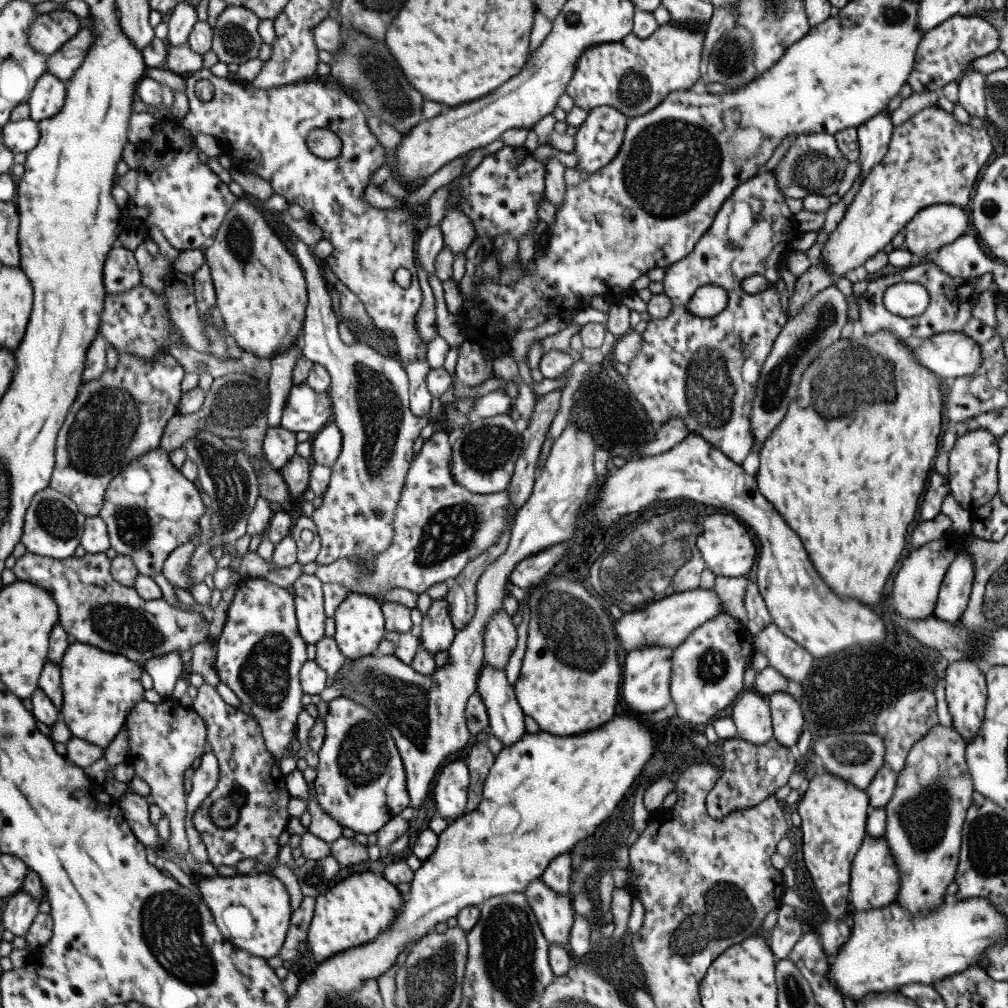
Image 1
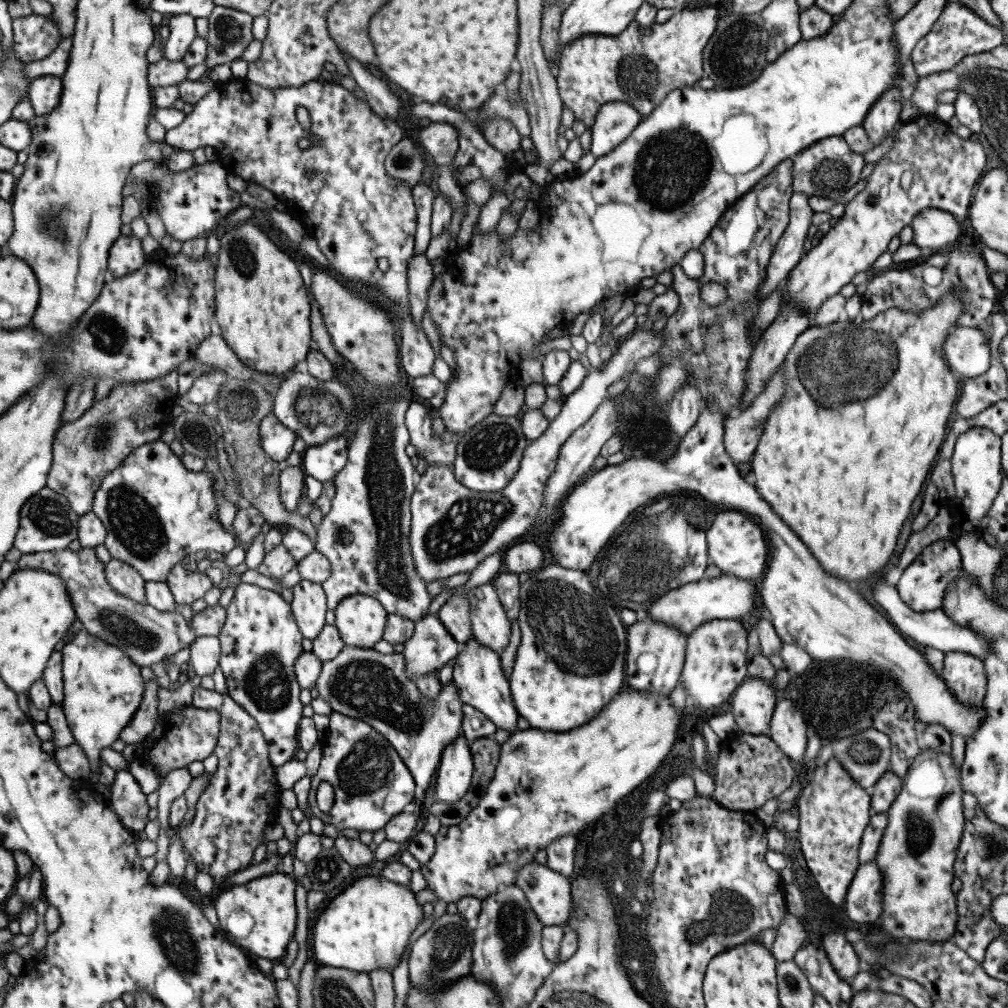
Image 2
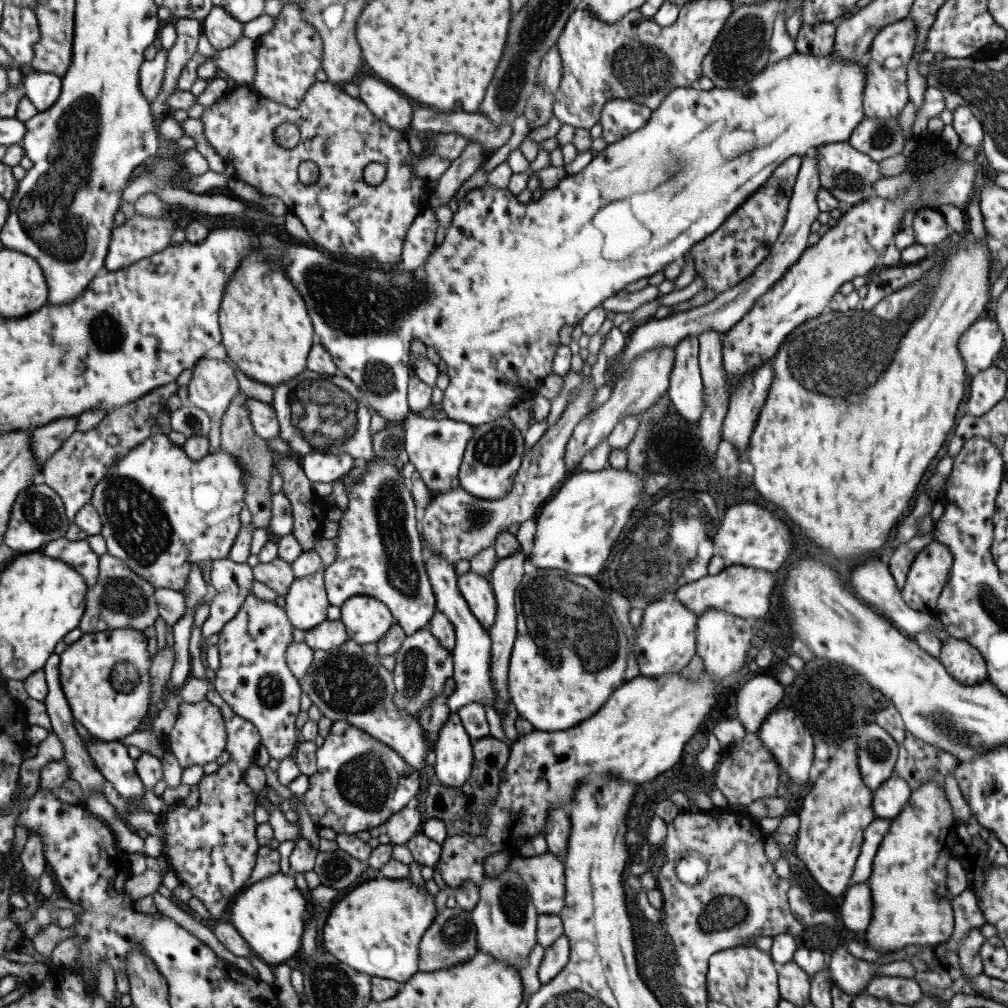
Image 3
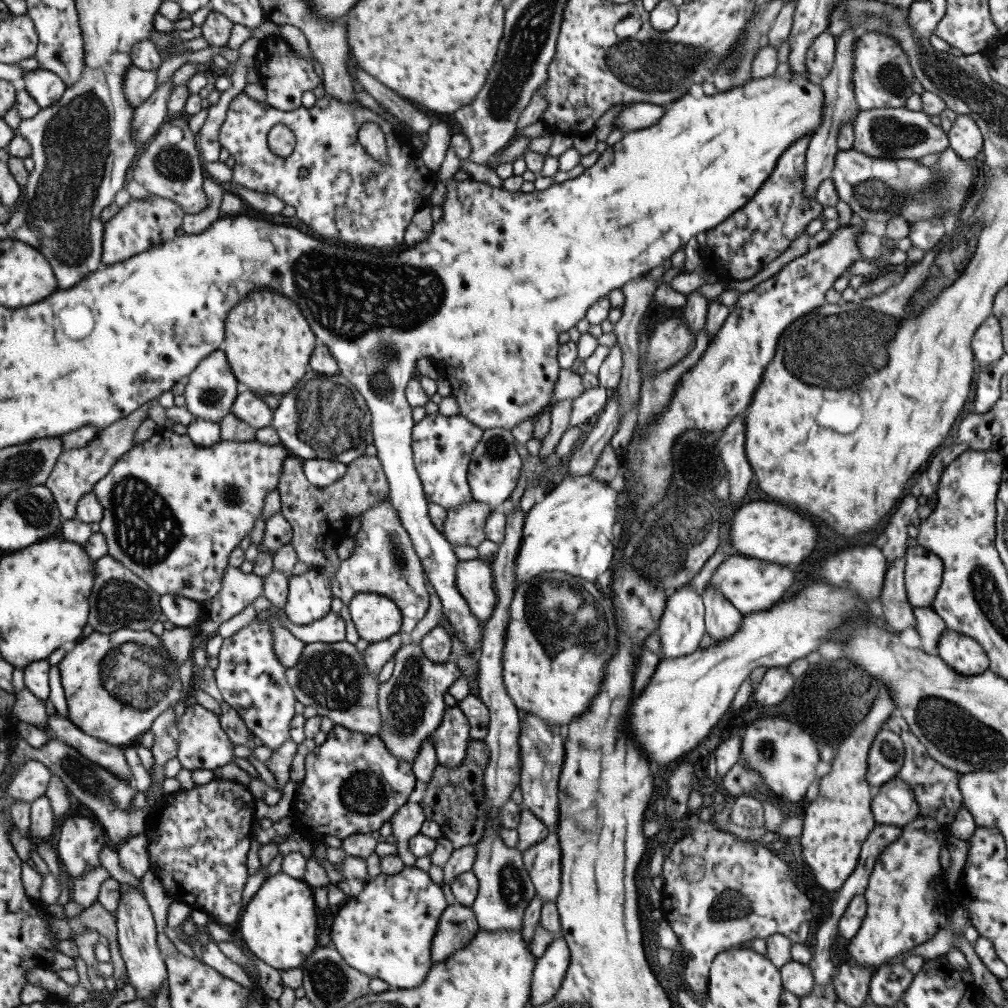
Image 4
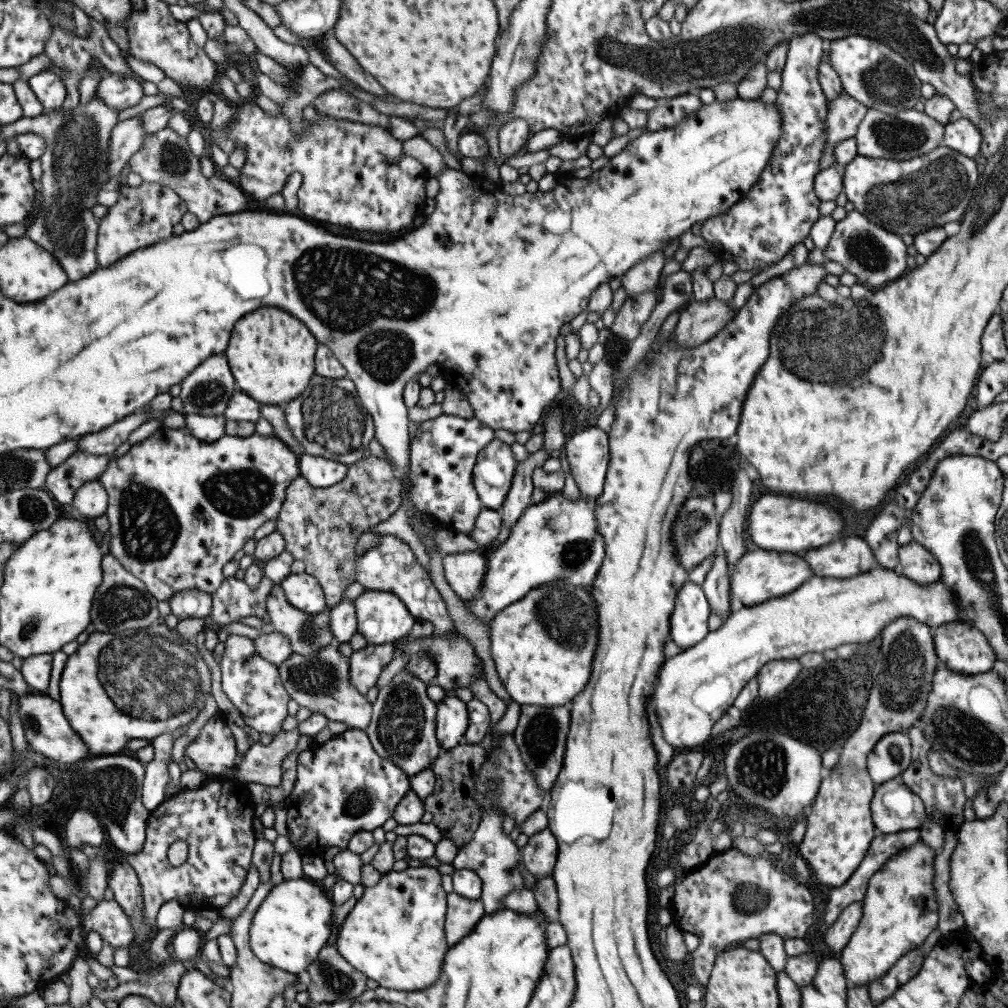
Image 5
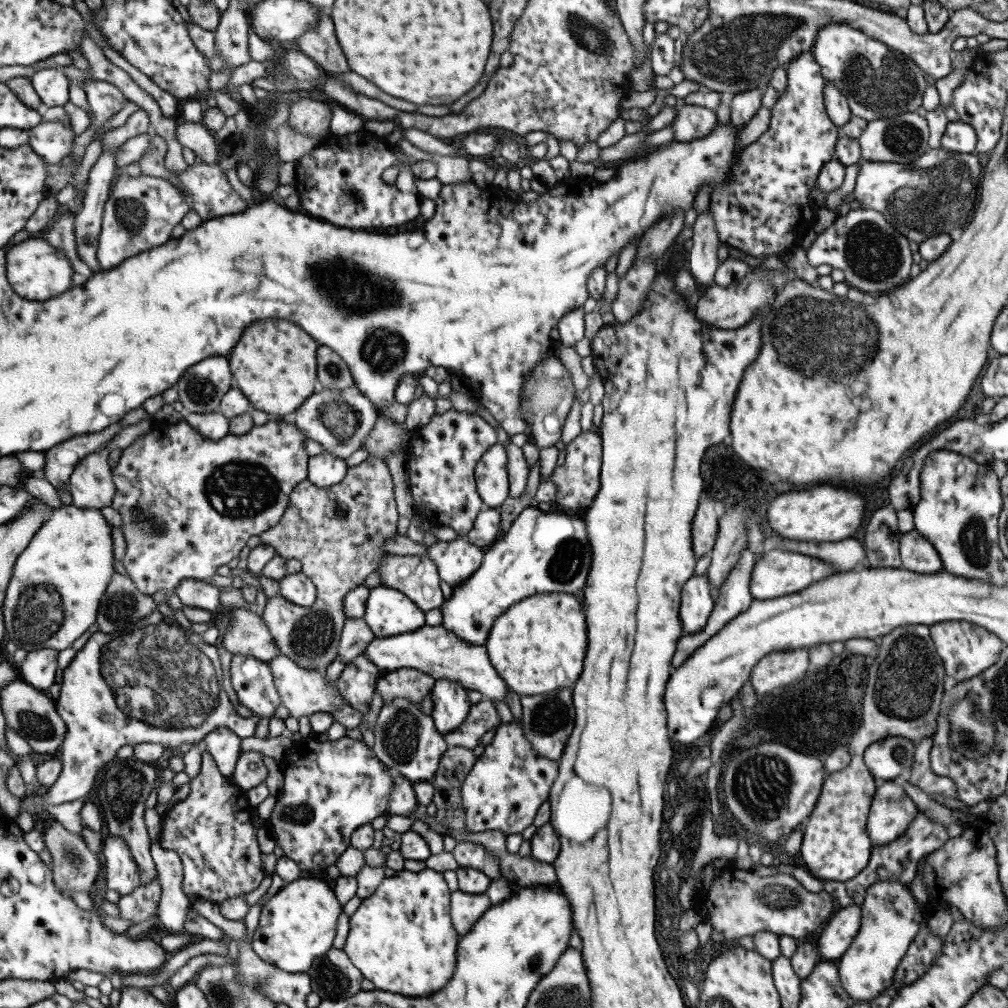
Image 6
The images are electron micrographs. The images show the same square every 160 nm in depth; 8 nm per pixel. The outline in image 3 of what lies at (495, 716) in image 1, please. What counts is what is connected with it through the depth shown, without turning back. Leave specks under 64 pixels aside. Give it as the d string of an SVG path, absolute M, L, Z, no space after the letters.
M422 550L424 569L426 570L435 601L435 610L442 612L452 624L454 630L454 647L452 653L452 676L455 681L454 691L446 696L445 705L450 712L456 713L464 704L476 702L481 706L494 705L494 688L490 681L490 638L488 632L471 614L465 599L456 585L454 564L435 553Z

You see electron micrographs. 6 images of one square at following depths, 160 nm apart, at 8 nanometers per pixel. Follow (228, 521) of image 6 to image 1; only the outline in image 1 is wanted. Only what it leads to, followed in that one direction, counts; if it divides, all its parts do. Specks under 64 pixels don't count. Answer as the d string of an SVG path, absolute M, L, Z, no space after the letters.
M158 446L121 467L120 473L107 483L98 512L98 517L106 524L109 549L117 555L128 556L138 574L151 577L161 573L167 555L198 531L197 520L203 516L207 505L204 495L195 486L181 474L180 469L169 463L167 453Z

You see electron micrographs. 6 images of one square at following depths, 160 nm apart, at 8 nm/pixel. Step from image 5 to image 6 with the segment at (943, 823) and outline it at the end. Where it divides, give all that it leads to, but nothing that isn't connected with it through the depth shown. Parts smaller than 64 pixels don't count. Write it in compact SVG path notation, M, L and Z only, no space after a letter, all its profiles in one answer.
M931 736L914 742L913 763L907 782L927 794L939 794L955 798L955 784L943 775L936 776L929 766L929 750L932 748Z

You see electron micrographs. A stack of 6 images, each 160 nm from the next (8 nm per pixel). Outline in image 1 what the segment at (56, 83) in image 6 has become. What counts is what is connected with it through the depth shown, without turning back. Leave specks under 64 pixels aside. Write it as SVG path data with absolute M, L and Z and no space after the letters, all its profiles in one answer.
M43 74L33 85L25 102L30 112L29 119L37 122L57 114L64 103L65 91L62 80Z

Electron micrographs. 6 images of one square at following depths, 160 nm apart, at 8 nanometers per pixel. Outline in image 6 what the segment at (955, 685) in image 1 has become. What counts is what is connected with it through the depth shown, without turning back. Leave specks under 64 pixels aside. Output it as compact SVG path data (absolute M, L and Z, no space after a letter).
M954 620L932 624L928 627L935 652L941 659L944 673L957 682L971 678L986 668L989 668L999 656L1001 648L1000 638L992 632L965 621Z

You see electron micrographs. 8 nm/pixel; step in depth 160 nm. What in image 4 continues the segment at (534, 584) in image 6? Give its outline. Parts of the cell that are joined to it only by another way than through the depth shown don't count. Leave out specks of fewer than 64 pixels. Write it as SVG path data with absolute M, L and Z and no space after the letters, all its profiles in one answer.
M585 474L583 476L564 476L562 481L560 481L556 487L552 488L551 491L547 493L542 493L539 495L537 501L525 514L524 521L522 524L522 535L521 535L521 546L517 550L517 556L514 557L514 565L512 571L514 572L514 578L516 578L517 584L515 588L521 582L527 582L533 576L537 576L541 571L563 571L571 576L583 578L587 582L595 582L595 578L599 576L605 570L610 570L612 566L612 559L614 553L614 545L616 540L616 528L618 522L618 500L619 492L611 489L607 482L600 482L600 480L595 480L592 476Z

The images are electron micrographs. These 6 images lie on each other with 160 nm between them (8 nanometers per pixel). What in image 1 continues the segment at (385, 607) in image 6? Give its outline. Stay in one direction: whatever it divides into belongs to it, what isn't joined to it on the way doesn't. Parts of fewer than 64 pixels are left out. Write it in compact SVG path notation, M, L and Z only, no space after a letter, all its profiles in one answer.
M348 593L343 602L335 609L334 635L337 648L347 659L356 659L376 652L377 644L384 638L384 618L380 601L361 593Z

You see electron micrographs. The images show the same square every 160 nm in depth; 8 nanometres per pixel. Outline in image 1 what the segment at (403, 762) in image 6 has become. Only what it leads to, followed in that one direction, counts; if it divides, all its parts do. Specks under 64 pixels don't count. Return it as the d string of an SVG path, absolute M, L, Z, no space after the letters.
M435 600L422 615L421 631L418 635L420 645L431 654L447 651L454 634L448 615L448 606L444 600Z

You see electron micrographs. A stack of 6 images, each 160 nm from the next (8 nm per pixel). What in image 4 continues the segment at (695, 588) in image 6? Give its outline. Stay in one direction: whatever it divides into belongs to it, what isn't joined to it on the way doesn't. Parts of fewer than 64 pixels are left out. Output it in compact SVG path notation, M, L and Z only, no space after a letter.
M691 586L678 588L666 597L663 614L659 617L656 633L659 635L661 645L661 659L675 658L692 653L698 648L704 629L704 604L700 592Z

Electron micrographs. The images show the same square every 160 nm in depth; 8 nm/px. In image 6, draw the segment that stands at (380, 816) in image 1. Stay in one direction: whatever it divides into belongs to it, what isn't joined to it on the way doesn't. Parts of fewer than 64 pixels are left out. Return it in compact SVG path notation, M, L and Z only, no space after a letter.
M343 735L343 737L340 737L339 739L333 740L333 741L324 741L324 742L317 742L313 736L308 736L303 739L301 739L299 742L297 742L295 746L295 751L290 755L289 759L283 763L281 772L283 775L283 788L281 788L280 793L276 796L275 806L273 806L273 810L271 810L271 818L269 818L269 821L266 823L266 826L271 832L271 835L274 837L274 844L279 846L281 848L282 856L285 856L287 858L290 858L297 864L297 866L305 873L313 873L316 871L317 874L321 874L327 866L331 866L331 864L335 864L337 857L349 846L349 838L351 836L351 833L357 829L358 827L361 827L363 824L370 824L371 820L373 818L377 818L377 816L386 816L386 813L388 812L388 800L389 800L389 794L391 794L391 790L393 790L393 772L389 772L389 769L387 767L383 766L381 762L373 755L373 752L371 749L369 749L362 741L357 741L355 739L351 739L350 737L347 737L347 735Z

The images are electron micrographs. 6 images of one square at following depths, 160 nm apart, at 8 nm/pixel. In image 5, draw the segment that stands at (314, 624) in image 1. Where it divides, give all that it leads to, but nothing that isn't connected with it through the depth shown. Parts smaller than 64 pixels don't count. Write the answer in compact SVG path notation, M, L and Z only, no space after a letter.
M305 572L289 574L279 583L286 599L300 615L308 616L320 613L325 608L323 591L319 583Z

